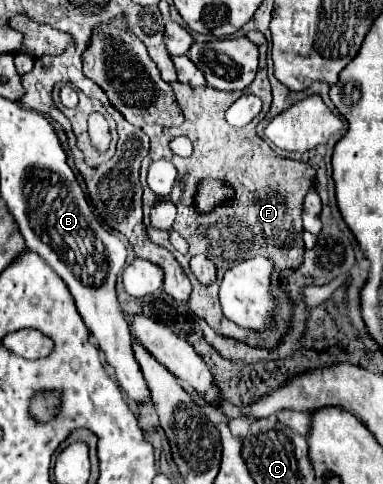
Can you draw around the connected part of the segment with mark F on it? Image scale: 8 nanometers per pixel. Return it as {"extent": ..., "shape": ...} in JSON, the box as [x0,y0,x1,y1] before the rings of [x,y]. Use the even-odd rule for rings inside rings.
{"extent":[141,32,315,272],"shape":[[[249,32],[247,38],[257,44],[259,48],[259,72],[257,78],[243,90],[243,92],[221,92],[211,86],[185,86],[181,82],[173,82],[173,92],[177,96],[177,102],[183,110],[185,122],[179,128],[159,128],[159,126],[149,126],[151,128],[151,148],[147,158],[143,160],[141,166],[141,184],[145,184],[145,170],[153,160],[165,158],[173,162],[179,168],[181,178],[185,176],[185,188],[175,188],[173,194],[169,194],[169,200],[177,206],[177,218],[173,222],[173,230],[183,234],[191,246],[189,254],[179,254],[171,242],[169,242],[169,232],[159,230],[151,226],[149,222],[149,212],[151,206],[157,202],[155,194],[145,190],[143,194],[143,212],[145,212],[145,226],[147,234],[153,242],[161,244],[163,248],[169,248],[173,256],[179,260],[183,270],[189,272],[189,260],[195,254],[205,254],[217,266],[233,266],[233,262],[243,262],[253,256],[265,256],[265,258],[279,258],[283,262],[283,270],[299,270],[303,264],[303,222],[301,222],[301,208],[307,192],[315,186],[315,170],[297,160],[281,158],[271,150],[271,146],[257,136],[255,122],[245,126],[245,128],[231,128],[225,122],[225,112],[227,108],[241,96],[241,94],[255,94],[263,98],[263,108],[271,108],[271,86],[267,78],[267,40],[261,32]],[[173,136],[187,136],[193,142],[193,154],[189,158],[179,158],[177,154],[171,152],[169,142]],[[205,178],[221,178],[231,188],[235,190],[235,198],[231,204],[223,206],[219,212],[211,214],[201,214],[193,206],[191,198],[197,190],[197,184]]]}

